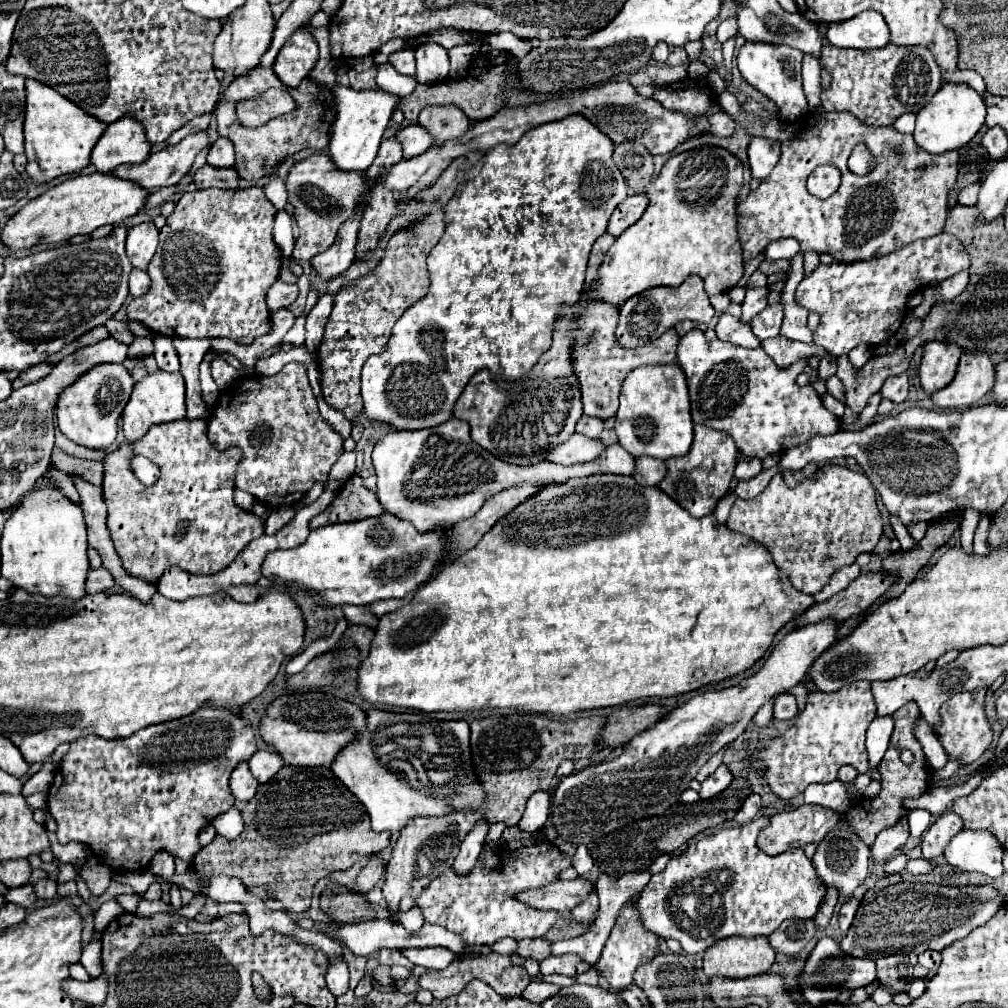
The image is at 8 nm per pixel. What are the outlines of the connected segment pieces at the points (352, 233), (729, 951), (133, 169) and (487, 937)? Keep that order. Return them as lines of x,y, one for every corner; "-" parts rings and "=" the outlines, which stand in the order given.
358,208
354,212
352,220
348,220
346,224
342,224
334,246
310,260
312,268
316,270
316,274
320,278
330,280
334,276
340,276
342,272
346,272
352,266
352,262
354,262
356,234
358,234
358,226
360,226
360,216
362,216
362,208
=
726,938
704,952
704,974
726,976
726,978
746,978
758,976
770,970
774,964
774,950
768,938
=
198,132
194,136
186,136
178,144
170,144
164,150
150,154
150,158
142,164
122,164
122,168
114,168
112,176
122,180
130,180
144,188
148,194
164,186
174,186
180,178
192,168
194,156
206,146
206,132
=
544,842
508,854
484,850
474,866
474,872
466,876
458,876
454,870
444,872
430,884
430,888
426,888
415,899
404,896
400,901
400,910
405,912
413,905
418,906
426,922
440,924
450,932
460,934
464,940
468,940
468,946
490,946
504,936
510,936
514,940
540,938
556,922
558,914
528,908
526,904
518,902
512,894
518,890
546,886
558,880
558,872
568,866
570,856
558,850
556,846

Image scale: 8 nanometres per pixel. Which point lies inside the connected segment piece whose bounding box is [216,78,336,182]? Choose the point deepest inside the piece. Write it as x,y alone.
259,151

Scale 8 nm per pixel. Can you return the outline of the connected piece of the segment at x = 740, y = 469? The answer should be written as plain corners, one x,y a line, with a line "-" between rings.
742,458
742,462
738,460
738,466
736,466
734,476
736,476
738,480
750,480
750,478
754,478
760,470
762,470
762,460

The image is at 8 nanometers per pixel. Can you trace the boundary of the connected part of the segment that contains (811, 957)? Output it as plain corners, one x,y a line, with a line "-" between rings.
822,936
804,962
798,988
802,992
804,1002
818,1006
818,1004
826,1004
826,1002
836,1002
836,998
842,990
864,988
864,986
870,986
874,980
876,980
874,960
860,960
854,956
846,956
846,952
842,952
842,948
836,940

